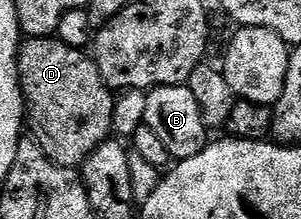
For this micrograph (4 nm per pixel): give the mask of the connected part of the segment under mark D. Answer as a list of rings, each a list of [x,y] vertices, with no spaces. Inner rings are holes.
[[[55,36],[28,38],[20,48],[18,72],[20,91],[24,94],[26,103],[26,122],[44,149],[44,155],[59,166],[83,167],[85,160],[114,134],[112,125],[117,95],[104,82],[95,57],[84,50],[70,48]]]

